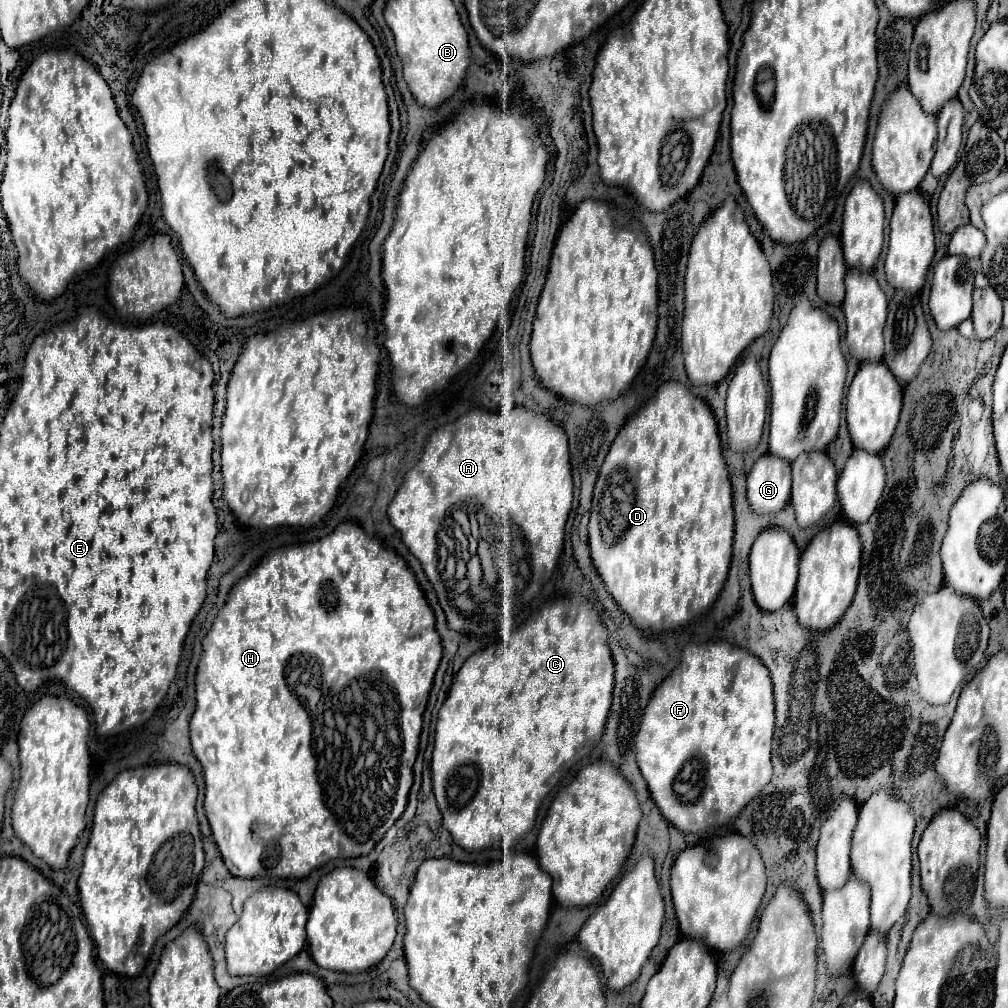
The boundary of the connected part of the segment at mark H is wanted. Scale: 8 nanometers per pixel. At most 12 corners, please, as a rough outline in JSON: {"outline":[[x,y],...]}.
{"outline":[[341,522],[203,638],[189,730],[233,876],[405,810],[441,638]]}

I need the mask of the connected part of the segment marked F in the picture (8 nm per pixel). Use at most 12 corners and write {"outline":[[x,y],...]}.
{"outline":[[687,644],[635,756],[681,832],[769,782],[769,670]]}

